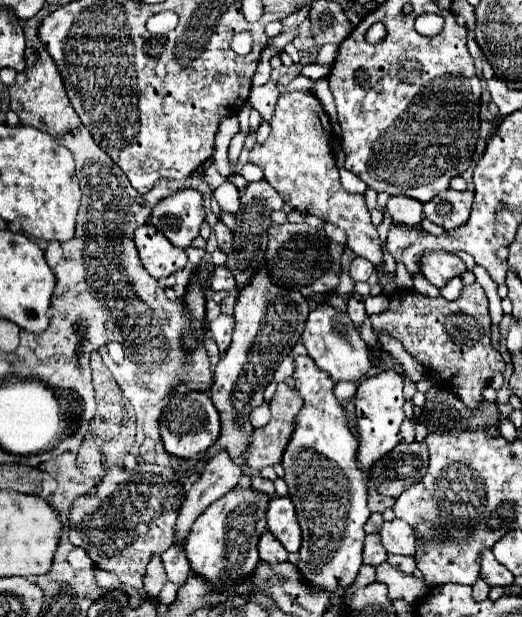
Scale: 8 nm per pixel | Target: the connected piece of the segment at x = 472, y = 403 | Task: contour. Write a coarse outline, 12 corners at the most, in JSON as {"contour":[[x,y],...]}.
{"contour":[[478,283],[396,291],[372,327],[476,409],[504,359]]}

